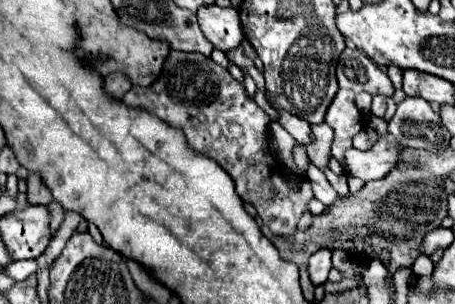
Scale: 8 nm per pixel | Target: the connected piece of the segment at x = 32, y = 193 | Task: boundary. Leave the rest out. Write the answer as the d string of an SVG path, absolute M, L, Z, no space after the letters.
M30 175L26 179L28 183L28 191L26 191L26 197L28 197L28 203L30 205L48 205L52 203L52 193L48 189L44 189L44 183L40 181L38 175Z

